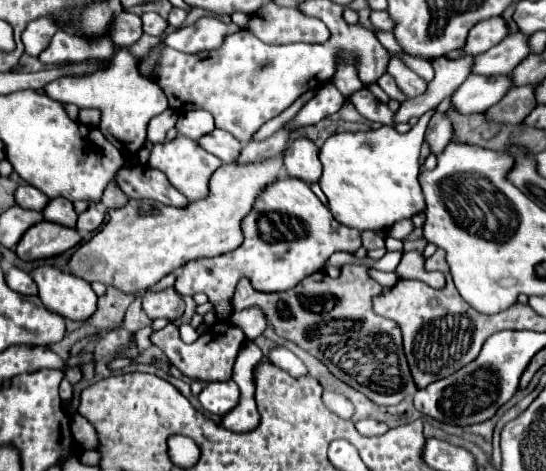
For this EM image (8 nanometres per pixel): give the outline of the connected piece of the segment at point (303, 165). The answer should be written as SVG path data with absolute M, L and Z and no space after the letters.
M296 138L284 150L284 166L294 178L302 178L308 184L318 182L322 174L318 146L308 138Z

